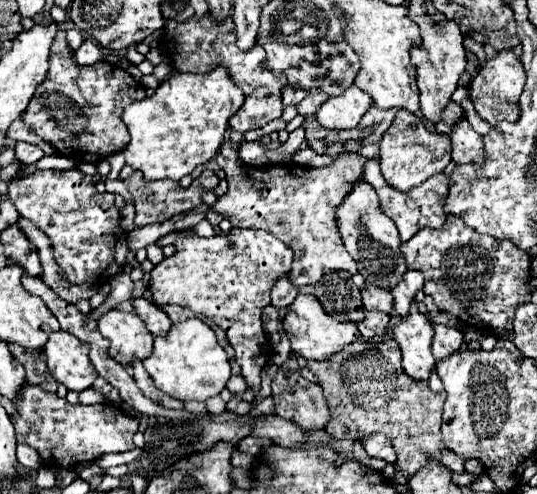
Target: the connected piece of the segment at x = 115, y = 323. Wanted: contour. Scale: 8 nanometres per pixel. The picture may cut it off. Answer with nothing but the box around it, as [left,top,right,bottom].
[97,310,153,364]

